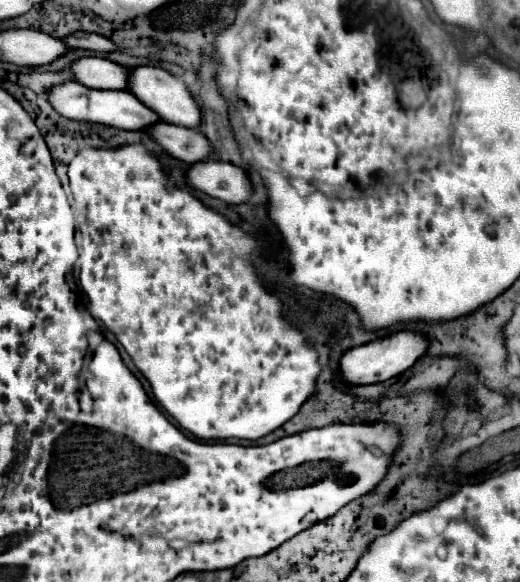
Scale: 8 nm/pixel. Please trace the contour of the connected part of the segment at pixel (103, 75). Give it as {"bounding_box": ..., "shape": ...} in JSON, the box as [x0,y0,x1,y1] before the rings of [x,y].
{"bounding_box":[70,56,126,90],"shape":[[[84,56],[72,62],[70,72],[74,80],[96,90],[124,90],[126,88],[126,68],[98,56]]]}

